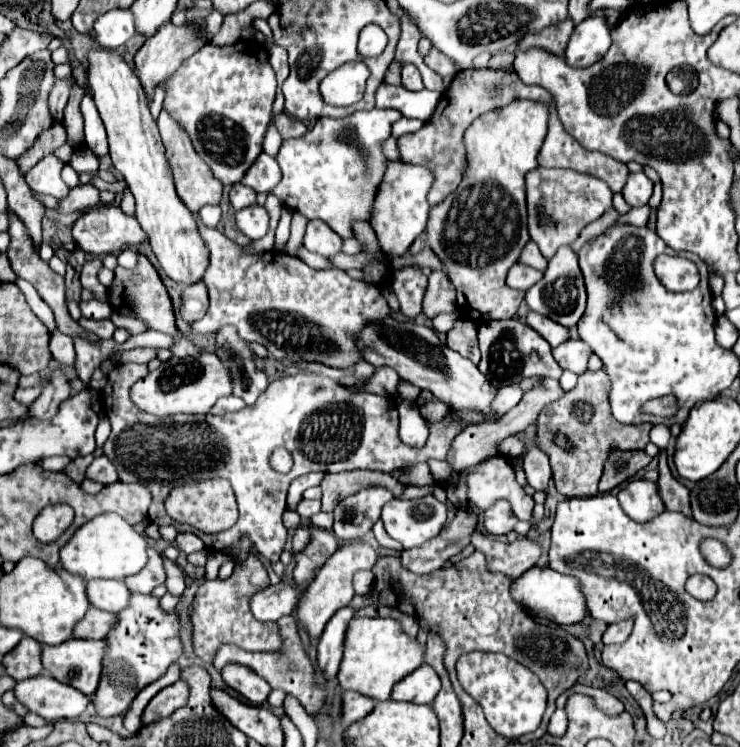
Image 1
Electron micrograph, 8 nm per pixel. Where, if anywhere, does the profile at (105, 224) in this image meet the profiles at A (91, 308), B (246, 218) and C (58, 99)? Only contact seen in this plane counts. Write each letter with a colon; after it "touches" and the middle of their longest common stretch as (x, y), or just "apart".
A: apart
B: apart
C: apart

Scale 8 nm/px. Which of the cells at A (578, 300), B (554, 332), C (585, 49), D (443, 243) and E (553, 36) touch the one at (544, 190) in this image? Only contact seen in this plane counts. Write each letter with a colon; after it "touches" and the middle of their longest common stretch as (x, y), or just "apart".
A: touches (557, 250)
B: apart
C: apart
D: touches (526, 202)
E: apart

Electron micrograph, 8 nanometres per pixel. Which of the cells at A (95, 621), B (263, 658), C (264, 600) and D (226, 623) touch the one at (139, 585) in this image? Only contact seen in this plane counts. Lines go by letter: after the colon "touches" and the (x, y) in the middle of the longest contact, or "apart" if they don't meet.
A: apart
B: apart
C: apart
D: apart

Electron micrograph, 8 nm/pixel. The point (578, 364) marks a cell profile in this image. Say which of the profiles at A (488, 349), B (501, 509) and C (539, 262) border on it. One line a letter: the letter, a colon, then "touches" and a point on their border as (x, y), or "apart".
A: touches (556, 361)
B: apart
C: apart

